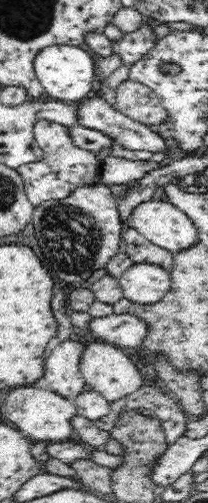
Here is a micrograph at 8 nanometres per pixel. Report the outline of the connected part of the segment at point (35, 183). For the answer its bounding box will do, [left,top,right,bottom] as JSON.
[17,120,101,207]

